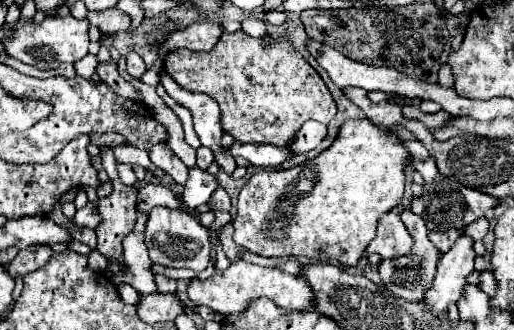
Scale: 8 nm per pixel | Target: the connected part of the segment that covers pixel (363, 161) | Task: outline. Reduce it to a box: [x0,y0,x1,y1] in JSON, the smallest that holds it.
[234,119,410,265]

